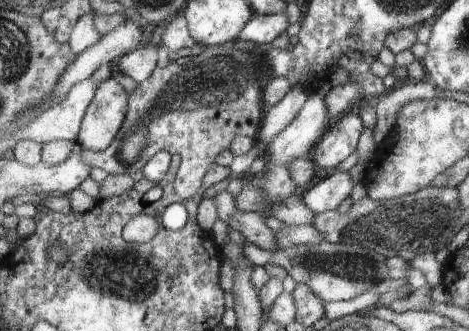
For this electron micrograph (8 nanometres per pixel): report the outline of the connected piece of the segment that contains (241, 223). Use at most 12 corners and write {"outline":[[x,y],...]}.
{"outline":[[237,209],[226,222],[251,244],[279,250],[261,214]]}

